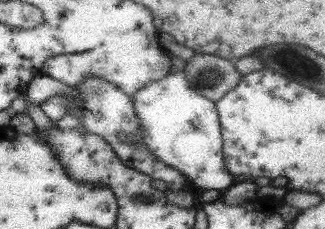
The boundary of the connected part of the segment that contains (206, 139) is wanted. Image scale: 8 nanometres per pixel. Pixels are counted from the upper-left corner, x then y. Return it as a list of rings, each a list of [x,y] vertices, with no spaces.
[[[183,69],[148,83],[133,93],[131,99],[140,119],[140,129],[132,135],[118,136],[122,142],[147,146],[156,158],[180,171],[191,182],[192,189],[225,191],[231,187],[234,179],[224,162],[216,102],[193,91]]]

